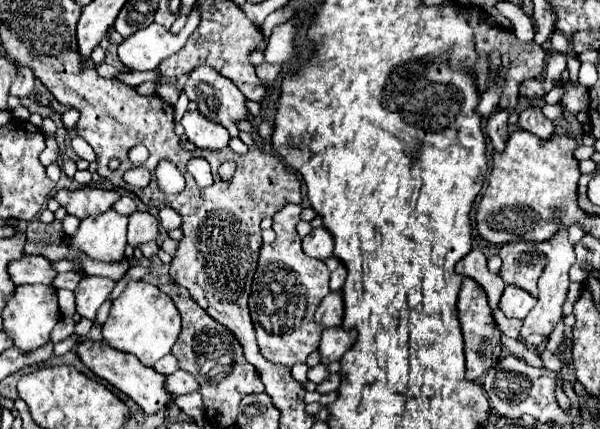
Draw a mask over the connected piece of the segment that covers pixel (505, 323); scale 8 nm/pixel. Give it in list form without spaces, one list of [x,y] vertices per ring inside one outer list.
[[[501,310],[492,311],[496,325],[500,332],[510,338],[516,339],[520,336],[522,321],[514,318],[507,318]]]

